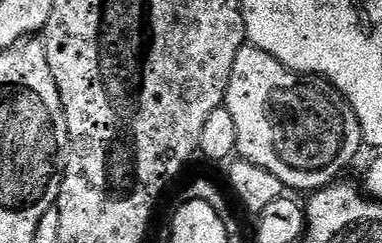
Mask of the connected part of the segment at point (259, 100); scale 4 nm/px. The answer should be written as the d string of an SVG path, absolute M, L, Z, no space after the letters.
M252 45L241 47L235 65L231 65L223 105L235 120L236 154L259 165L259 169L267 169L267 173L275 173L290 192L312 193L338 182L344 176L341 174L352 165L353 155L359 154L363 148L359 117L334 83L317 75L298 75L271 57L271 53L263 53L263 49Z

